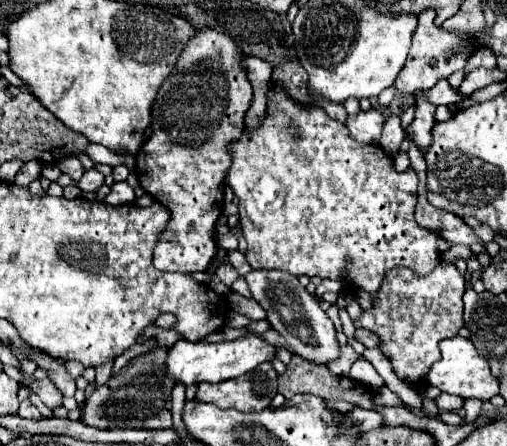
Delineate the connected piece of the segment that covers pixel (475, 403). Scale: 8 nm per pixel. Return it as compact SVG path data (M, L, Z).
M467 399L465 401L465 417L463 417L463 423L461 425L467 425L467 423L471 423L471 421L475 421L477 419L477 415L481 413L481 401L479 399Z

